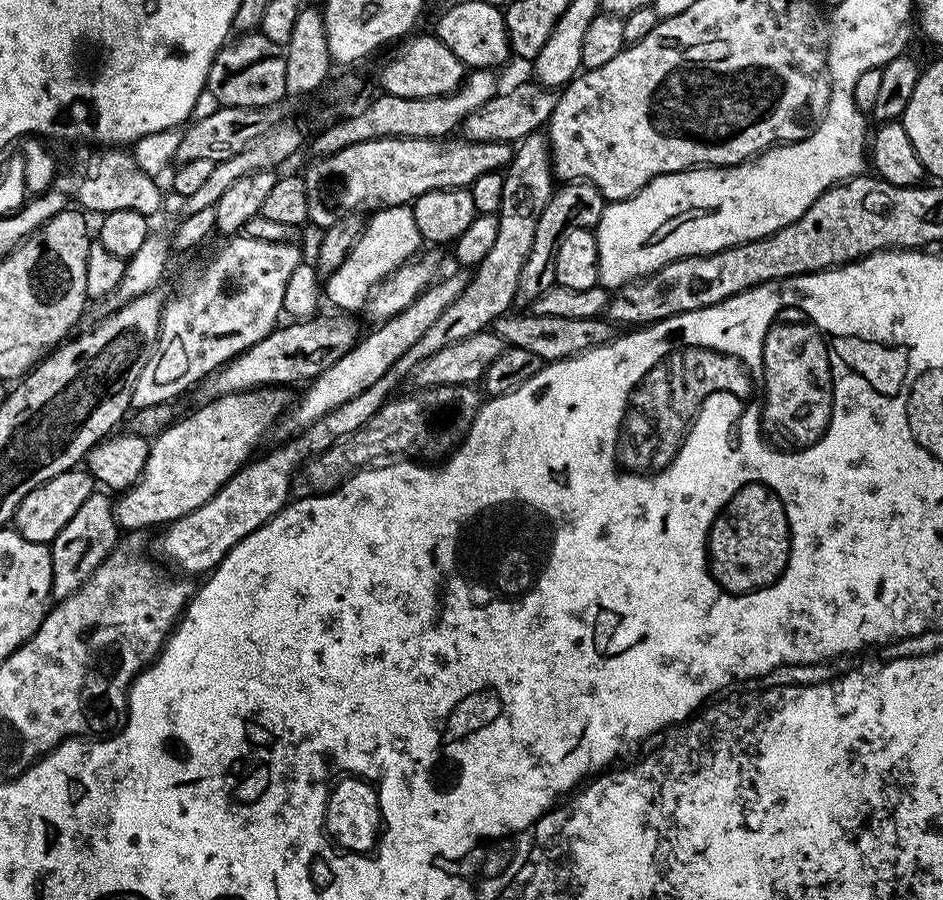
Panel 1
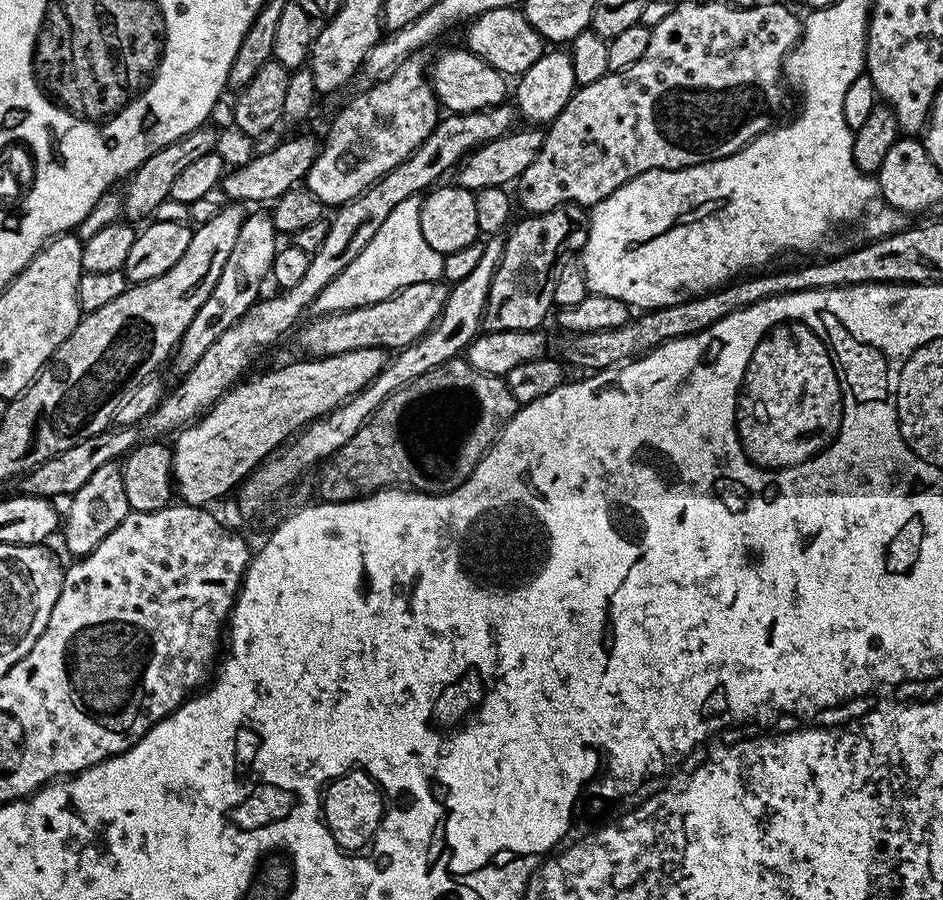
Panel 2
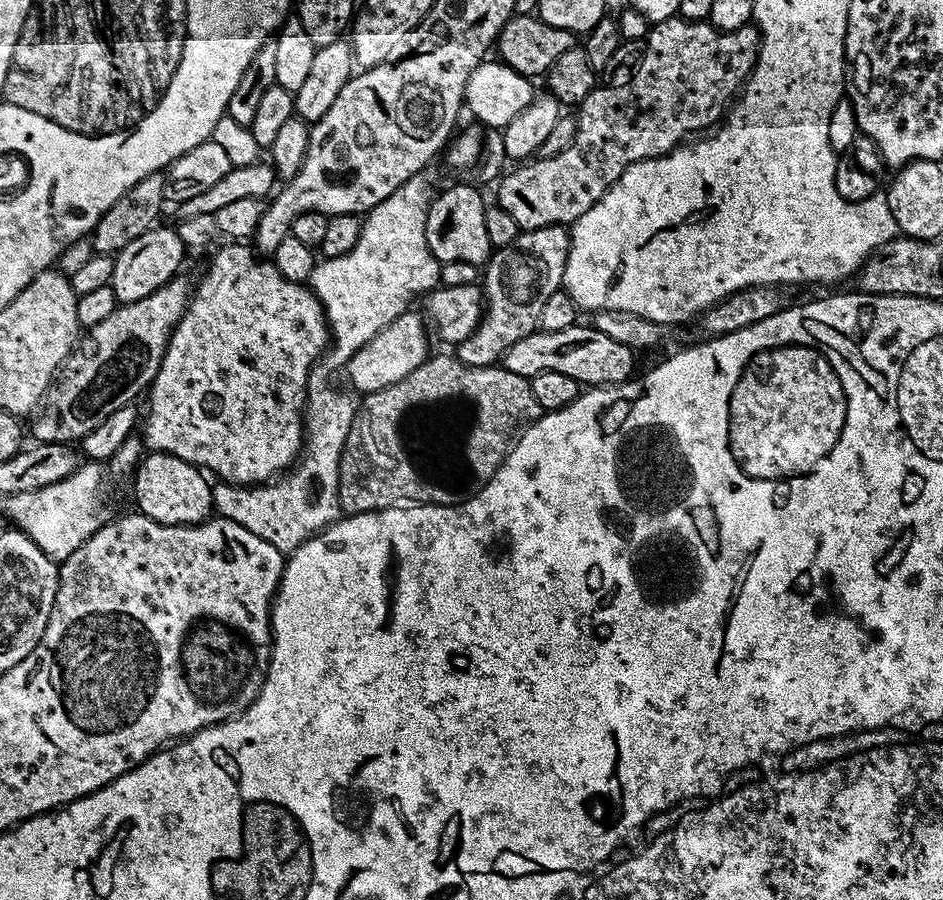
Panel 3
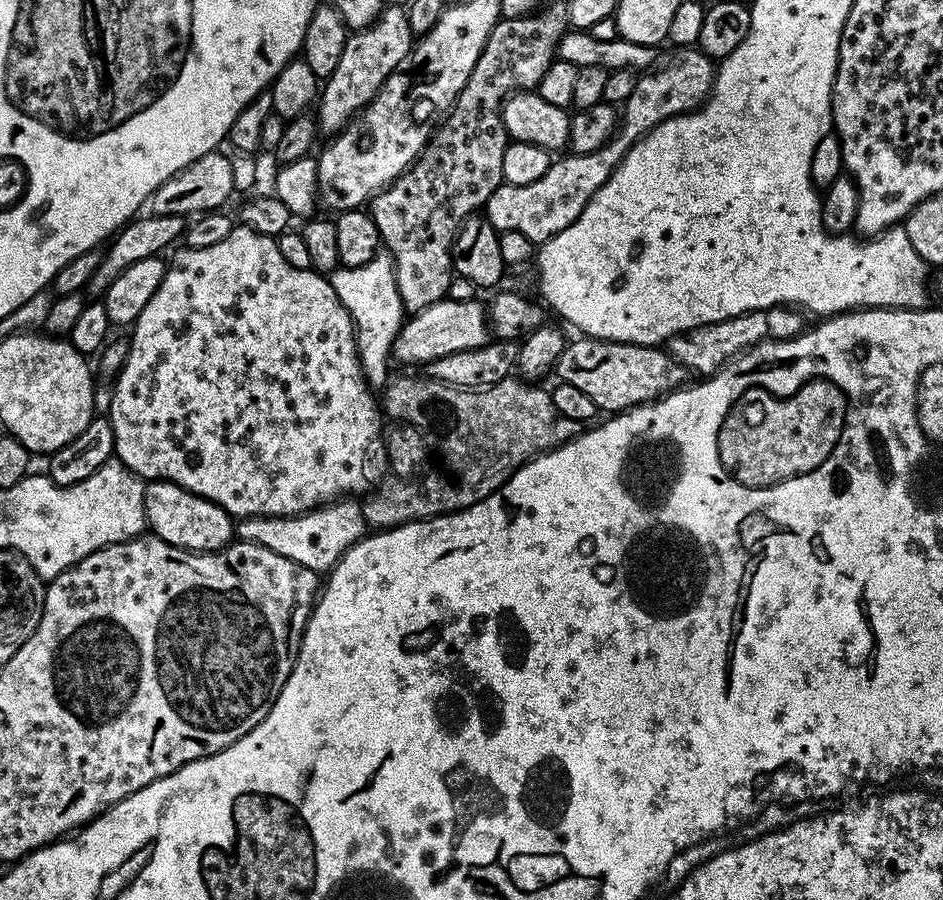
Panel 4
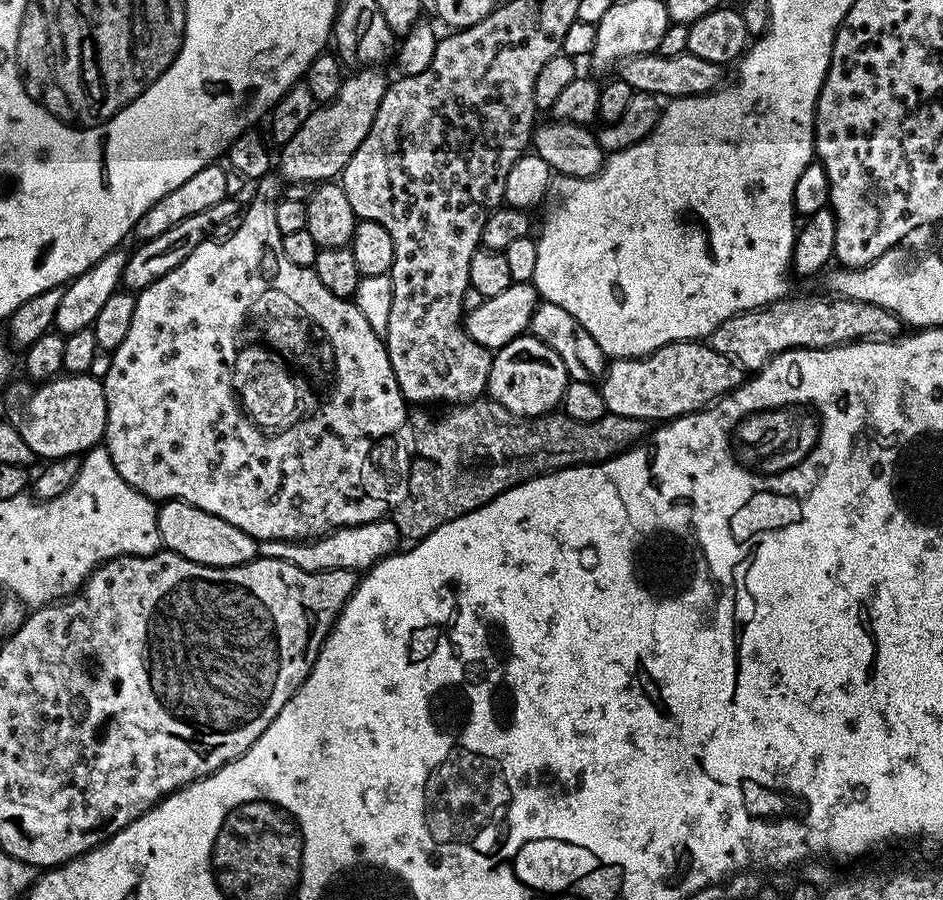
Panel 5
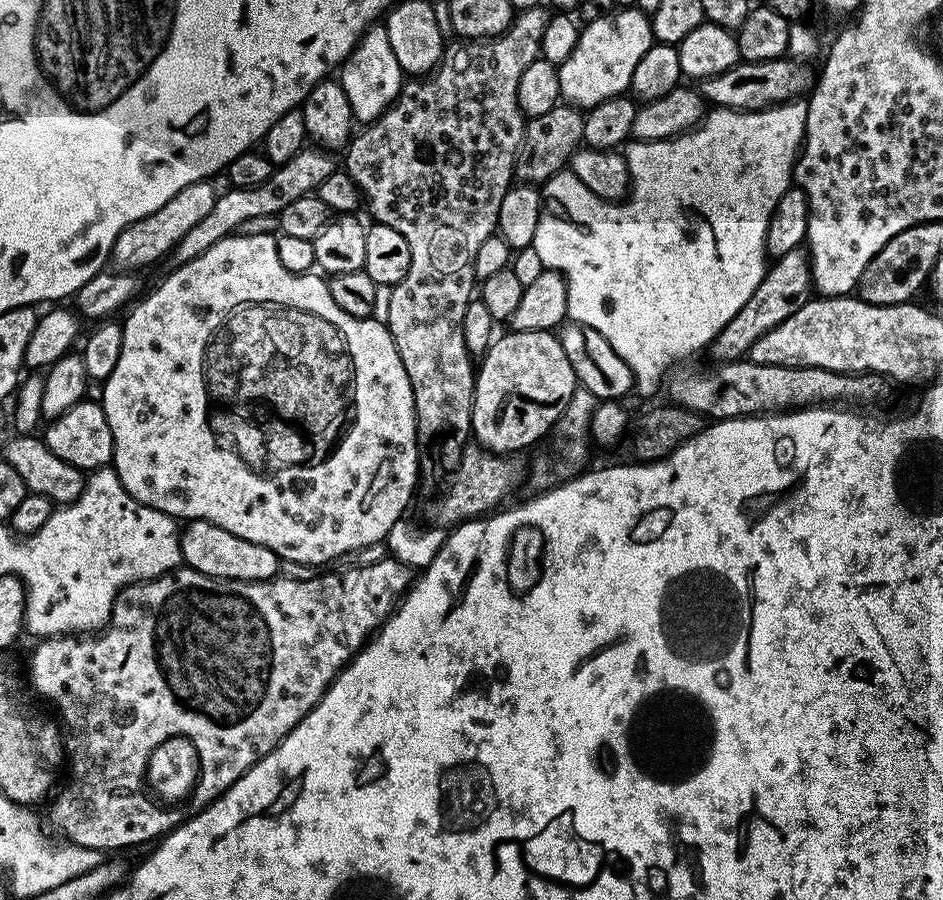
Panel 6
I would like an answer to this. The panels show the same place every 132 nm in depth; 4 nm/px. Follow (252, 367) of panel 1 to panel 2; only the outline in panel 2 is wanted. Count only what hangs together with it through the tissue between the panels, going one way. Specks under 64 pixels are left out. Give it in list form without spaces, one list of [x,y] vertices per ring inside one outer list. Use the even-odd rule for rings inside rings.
[[[440,280],[416,282],[414,286],[406,286],[401,292],[377,304],[355,308],[350,312],[321,315],[316,318],[320,320],[314,321],[304,332],[304,348],[308,351],[305,353],[312,358],[323,358],[363,348],[409,348],[415,340],[421,340],[431,331],[444,310],[448,289],[449,285]]]

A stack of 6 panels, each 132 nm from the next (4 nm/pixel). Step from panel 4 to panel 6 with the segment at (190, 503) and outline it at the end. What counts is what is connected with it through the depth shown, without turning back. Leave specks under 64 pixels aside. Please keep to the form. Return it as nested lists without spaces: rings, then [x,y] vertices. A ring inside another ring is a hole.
[[[190,520],[183,525],[180,558],[187,567],[223,580],[270,580],[279,573],[282,563],[272,548],[246,542],[246,538],[238,538],[238,534],[230,534],[230,530],[205,520]]]

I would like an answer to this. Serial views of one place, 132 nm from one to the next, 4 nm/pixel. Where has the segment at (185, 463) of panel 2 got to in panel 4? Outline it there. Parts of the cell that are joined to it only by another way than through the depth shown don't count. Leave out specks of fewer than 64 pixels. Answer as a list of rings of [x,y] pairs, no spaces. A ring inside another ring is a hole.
[[[447,298],[434,302],[426,306],[421,312],[409,315],[404,323],[400,325],[400,330],[396,334],[396,340],[392,344],[393,357],[404,364],[427,365],[440,356],[449,356],[455,352],[465,352],[482,348],[490,340],[490,321],[485,305],[479,304],[479,299],[471,300],[449,300]]]

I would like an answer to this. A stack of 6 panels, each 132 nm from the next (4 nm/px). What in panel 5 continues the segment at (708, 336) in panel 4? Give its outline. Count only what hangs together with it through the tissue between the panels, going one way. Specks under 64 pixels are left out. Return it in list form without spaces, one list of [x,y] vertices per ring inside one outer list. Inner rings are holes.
[[[833,295],[832,300],[820,296],[817,300],[788,300],[781,298],[753,312],[740,312],[734,318],[726,318],[710,337],[710,343],[718,354],[730,358],[745,373],[755,374],[778,354],[791,348],[837,348],[853,340],[895,338],[901,335],[902,321],[882,306],[874,306],[857,300],[846,300]]]

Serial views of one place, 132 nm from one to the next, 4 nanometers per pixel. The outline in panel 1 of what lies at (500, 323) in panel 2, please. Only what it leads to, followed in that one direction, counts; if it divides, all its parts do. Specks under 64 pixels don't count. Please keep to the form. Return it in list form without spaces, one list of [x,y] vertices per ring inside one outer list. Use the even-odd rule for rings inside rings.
[[[568,182],[553,191],[546,210],[542,210],[542,218],[538,218],[538,230],[534,230],[534,246],[530,246],[526,266],[522,266],[522,274],[518,278],[517,305],[531,306],[538,298],[542,298],[542,294],[552,289],[556,284],[554,258],[566,230],[568,228],[595,229],[596,223],[604,213],[605,203],[603,194],[587,182]]]

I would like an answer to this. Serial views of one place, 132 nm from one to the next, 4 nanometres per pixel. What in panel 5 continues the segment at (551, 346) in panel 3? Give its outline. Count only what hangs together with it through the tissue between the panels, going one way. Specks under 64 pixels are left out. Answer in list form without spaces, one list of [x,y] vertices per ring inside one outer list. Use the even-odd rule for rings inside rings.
[[[676,340],[649,356],[613,359],[605,367],[598,387],[611,415],[645,422],[667,422],[691,412],[701,412],[709,404],[733,392],[745,379],[744,369],[730,362],[730,358],[718,354],[711,343]]]

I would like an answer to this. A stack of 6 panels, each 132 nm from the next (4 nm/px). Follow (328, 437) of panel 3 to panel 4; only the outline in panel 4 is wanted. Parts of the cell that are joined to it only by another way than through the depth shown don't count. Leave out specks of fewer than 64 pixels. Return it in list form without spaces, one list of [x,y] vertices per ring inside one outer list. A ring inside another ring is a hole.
[[[377,254],[373,260],[366,262],[366,266],[337,267],[331,273],[330,283],[334,294],[338,294],[342,306],[350,314],[356,329],[356,353],[360,356],[360,369],[364,371],[364,379],[373,389],[383,389],[390,380],[388,360],[393,359],[392,344],[400,325],[406,319],[404,303],[398,294],[392,257],[388,254]],[[337,498],[319,508],[309,512],[302,512],[298,516],[249,516],[235,521],[234,532],[241,541],[266,546],[266,550],[274,550],[274,554],[282,554],[282,558],[290,558],[317,574],[327,573],[344,557],[344,552],[352,544],[363,540],[366,535],[366,521],[364,509],[352,498]]]

